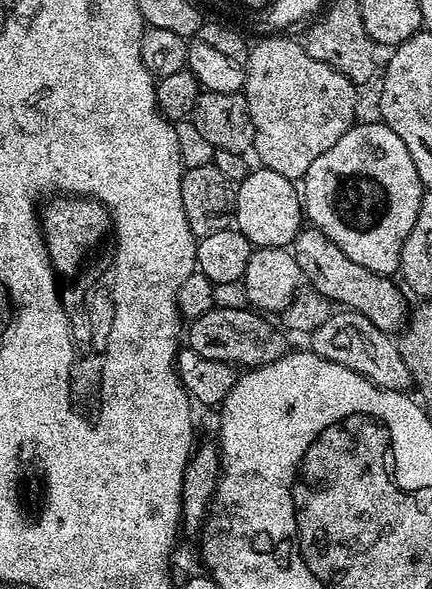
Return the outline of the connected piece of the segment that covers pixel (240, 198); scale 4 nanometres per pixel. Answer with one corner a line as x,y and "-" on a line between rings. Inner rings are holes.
255,167
237,185
234,198
234,224
255,249
285,248
293,245
294,239
304,227
302,197
295,181
284,178
284,174
276,174
276,170

